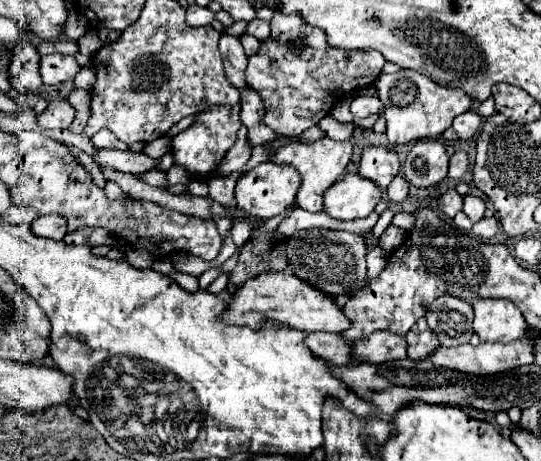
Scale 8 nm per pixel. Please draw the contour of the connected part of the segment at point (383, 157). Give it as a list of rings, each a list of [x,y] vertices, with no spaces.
[[[365,146],[361,154],[359,174],[373,180],[379,188],[387,188],[389,182],[397,176],[399,166],[401,162],[393,150],[383,146]]]

